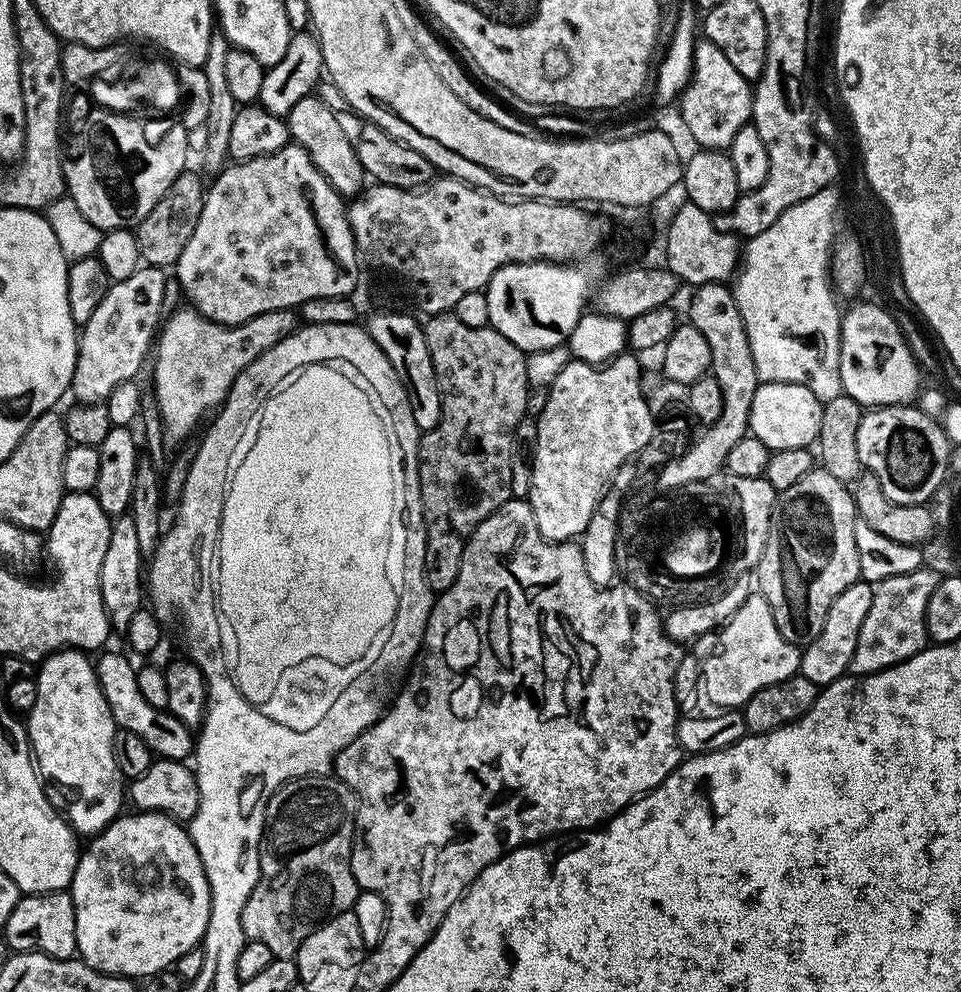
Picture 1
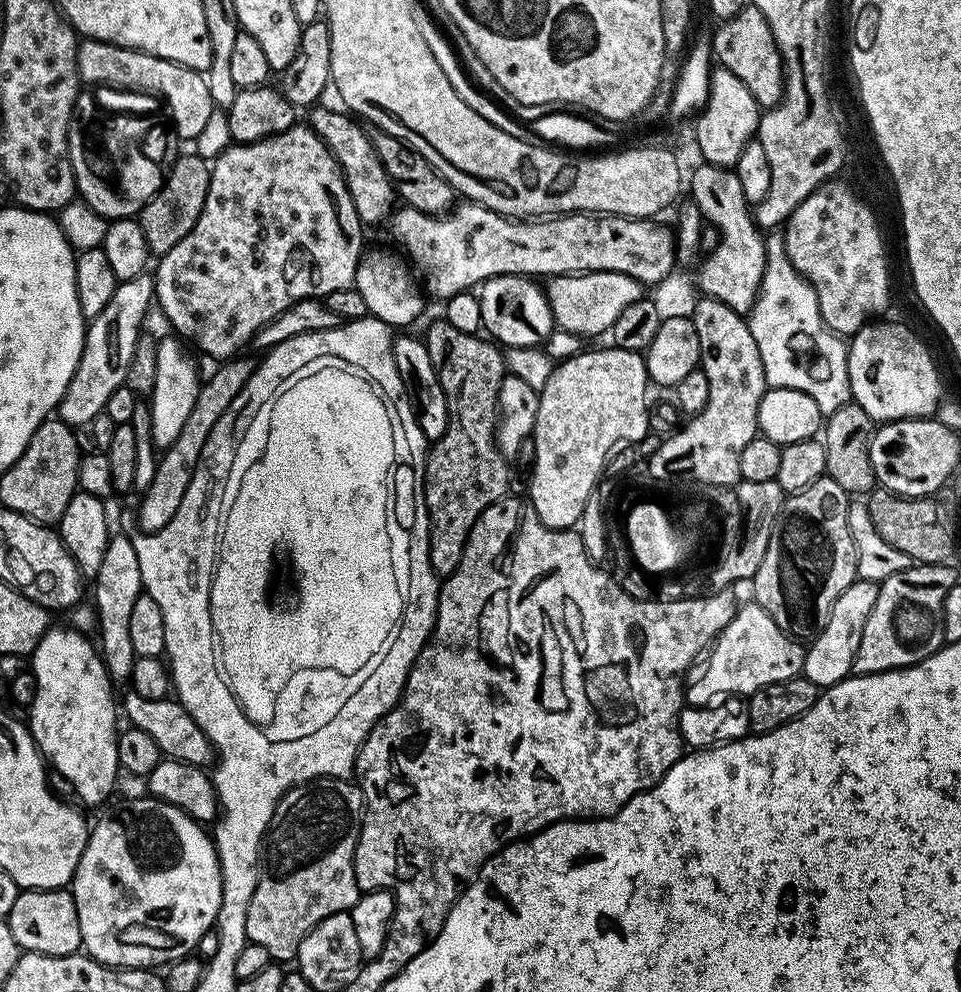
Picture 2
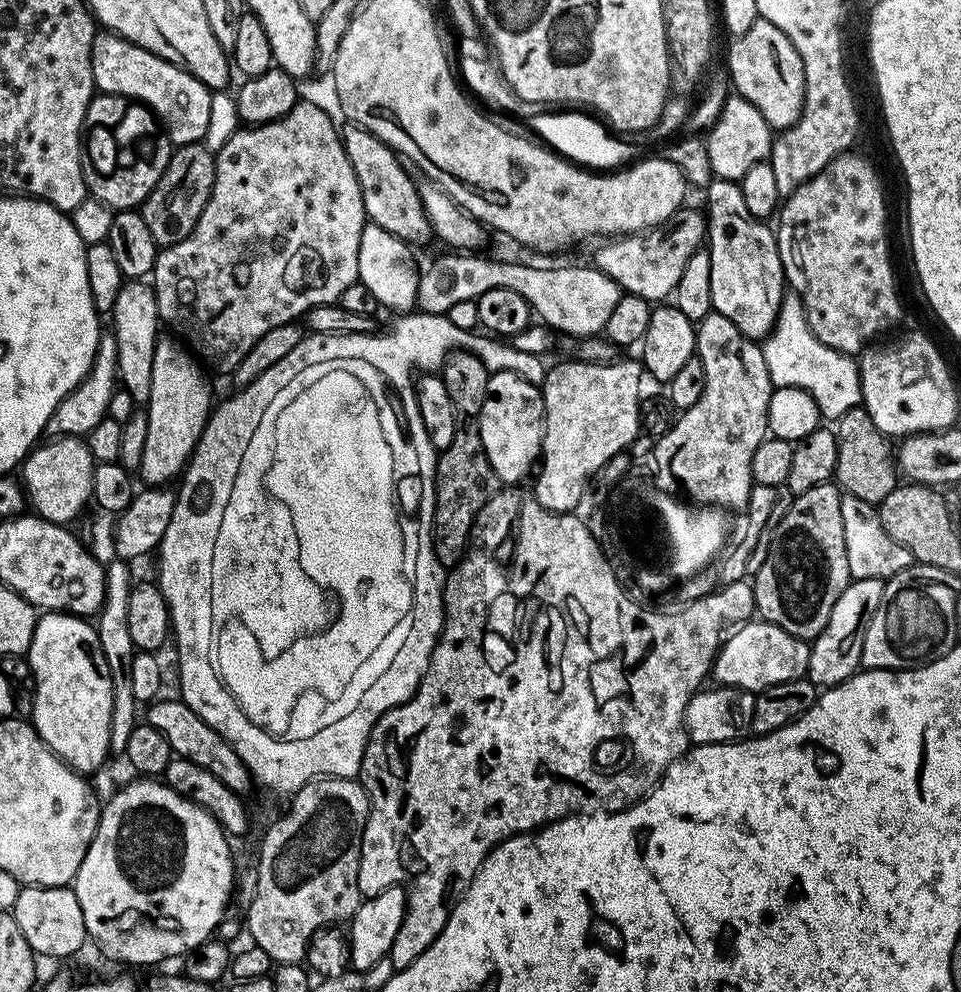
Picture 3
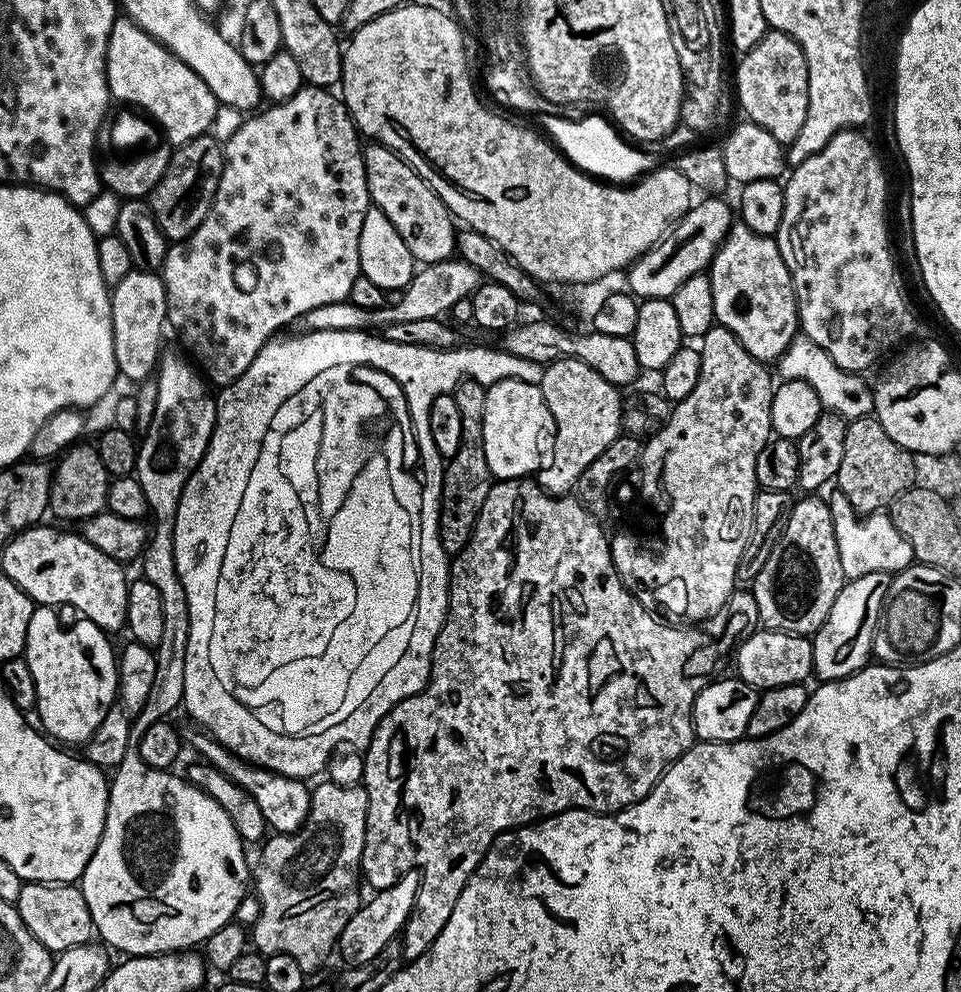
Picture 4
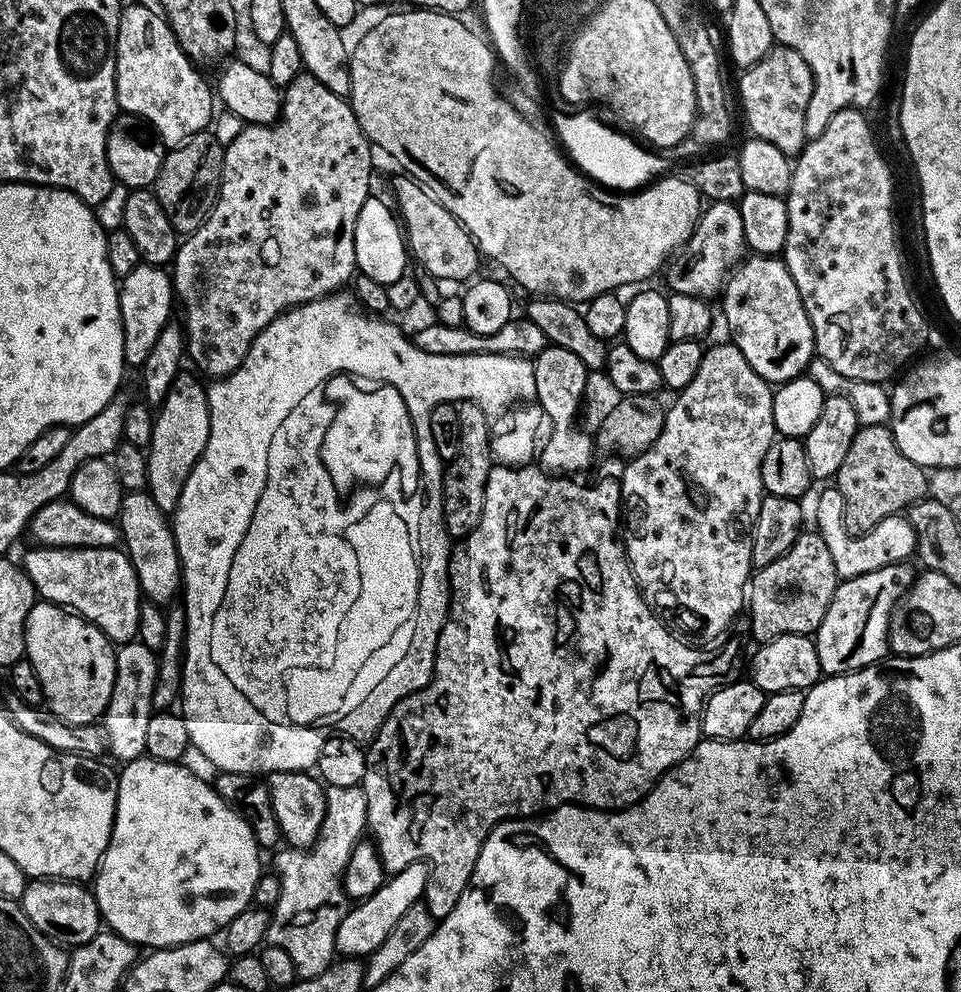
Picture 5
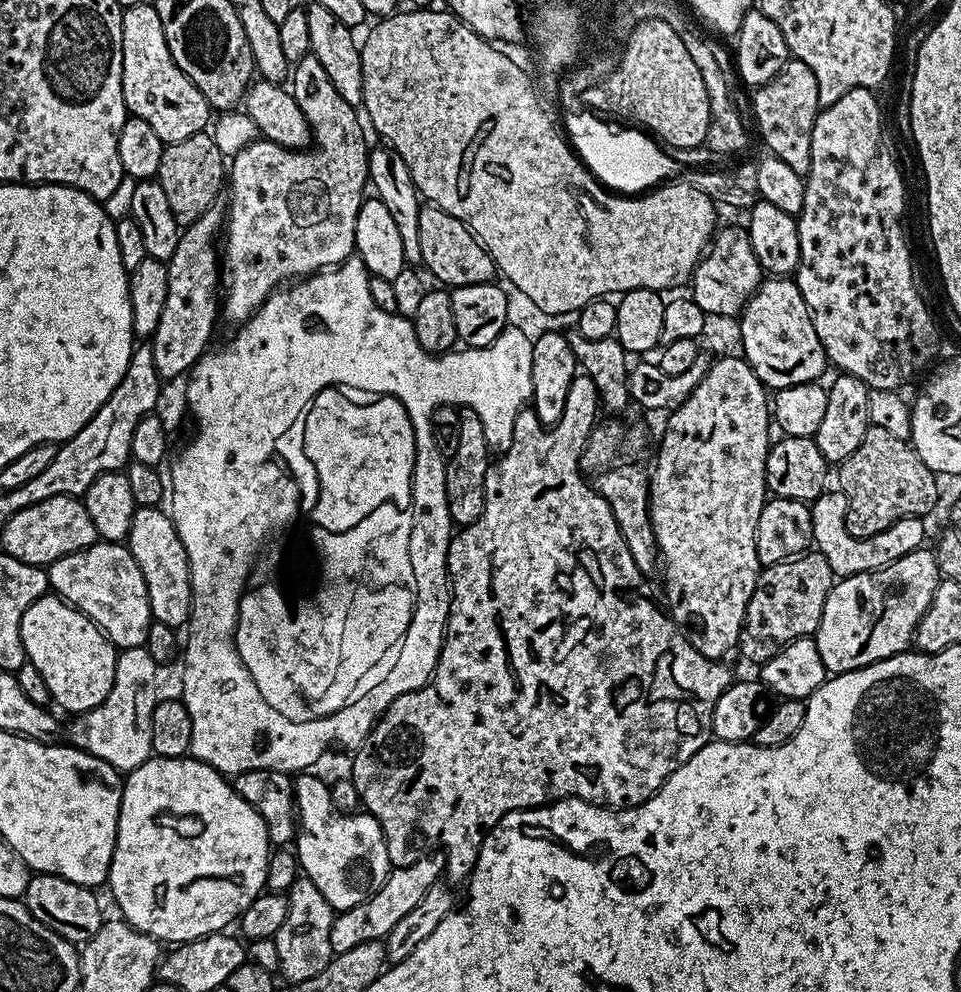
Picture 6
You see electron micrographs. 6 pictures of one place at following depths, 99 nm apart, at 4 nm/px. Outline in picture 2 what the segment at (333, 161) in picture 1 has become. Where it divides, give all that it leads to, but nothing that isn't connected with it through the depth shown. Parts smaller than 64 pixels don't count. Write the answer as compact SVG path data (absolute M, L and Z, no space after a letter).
M316 106L307 113L307 123L316 131L318 138L326 142L326 146L332 151L332 157L338 162L340 173L348 187L350 198L354 202L354 210L358 214L361 225L380 224L389 219L393 211L394 182L386 174L382 162L376 157L376 148L372 145L372 136L364 133L347 111L335 112L332 108L320 108Z

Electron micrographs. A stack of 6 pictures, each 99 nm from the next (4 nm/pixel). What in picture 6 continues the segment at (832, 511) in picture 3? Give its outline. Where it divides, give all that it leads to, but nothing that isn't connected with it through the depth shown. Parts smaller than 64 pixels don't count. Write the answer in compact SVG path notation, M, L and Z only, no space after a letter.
M815 550L783 560L780 564L767 565L757 578L756 589L748 603L738 652L753 660L753 665L759 666L774 658L774 654L781 652L790 642L801 640L804 636L815 637L833 583L830 562L826 562L824 555Z

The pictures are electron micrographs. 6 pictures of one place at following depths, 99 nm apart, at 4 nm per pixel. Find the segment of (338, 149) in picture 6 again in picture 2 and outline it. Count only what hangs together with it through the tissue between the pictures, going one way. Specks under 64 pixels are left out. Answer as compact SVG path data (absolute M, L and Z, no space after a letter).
M297 122L290 130L282 130L282 134L267 136L265 140L253 144L233 143L222 155L216 157L211 169L212 177L210 190L206 194L206 206L202 206L202 214L194 230L190 230L190 234L186 234L186 238L182 238L182 242L178 242L174 250L159 257L157 264L160 265L157 266L156 272L154 271L154 300L172 323L173 333L179 334L185 341L193 340L206 355L213 356L216 362L223 362L235 357L239 353L236 351L247 340L249 343L259 328L266 326L278 314L282 314L282 310L294 306L294 302L311 296L323 298L334 290L353 287L356 267L360 264L365 245L363 246L364 236L360 233L362 225L354 210L354 202L350 198L338 162L332 157L332 151L328 149L326 142L322 142L322 138L318 138L316 131L307 123Z

